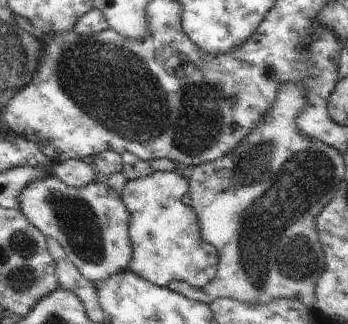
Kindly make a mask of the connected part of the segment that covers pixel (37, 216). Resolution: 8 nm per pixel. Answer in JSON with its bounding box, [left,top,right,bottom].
[18,174,132,283]

